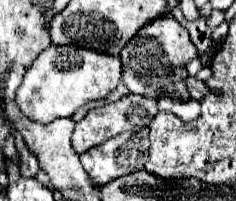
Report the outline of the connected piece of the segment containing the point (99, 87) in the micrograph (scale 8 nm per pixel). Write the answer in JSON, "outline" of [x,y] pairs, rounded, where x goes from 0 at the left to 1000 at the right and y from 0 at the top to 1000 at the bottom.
{"outline":[[[212,214],[110,353],[102,403],[68,453],[68,512],[119,592],[195,622],[246,582],[305,582],[314,552],[373,502],[441,493],[508,413],[508,373],[517,313],[483,274],[441,274],[314,224]]]}

